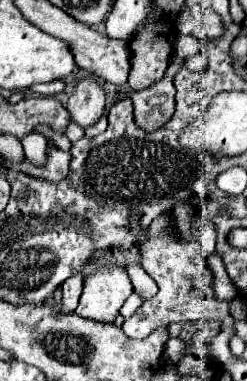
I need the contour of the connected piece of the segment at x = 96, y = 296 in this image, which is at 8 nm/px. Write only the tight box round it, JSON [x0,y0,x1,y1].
[76,264,132,322]

